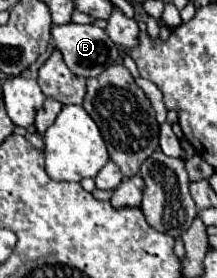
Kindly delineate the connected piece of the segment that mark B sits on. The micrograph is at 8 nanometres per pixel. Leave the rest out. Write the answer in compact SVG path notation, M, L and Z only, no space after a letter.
M55 25L51 39L55 49L63 55L65 65L79 77L97 77L119 59L117 45L95 25Z

